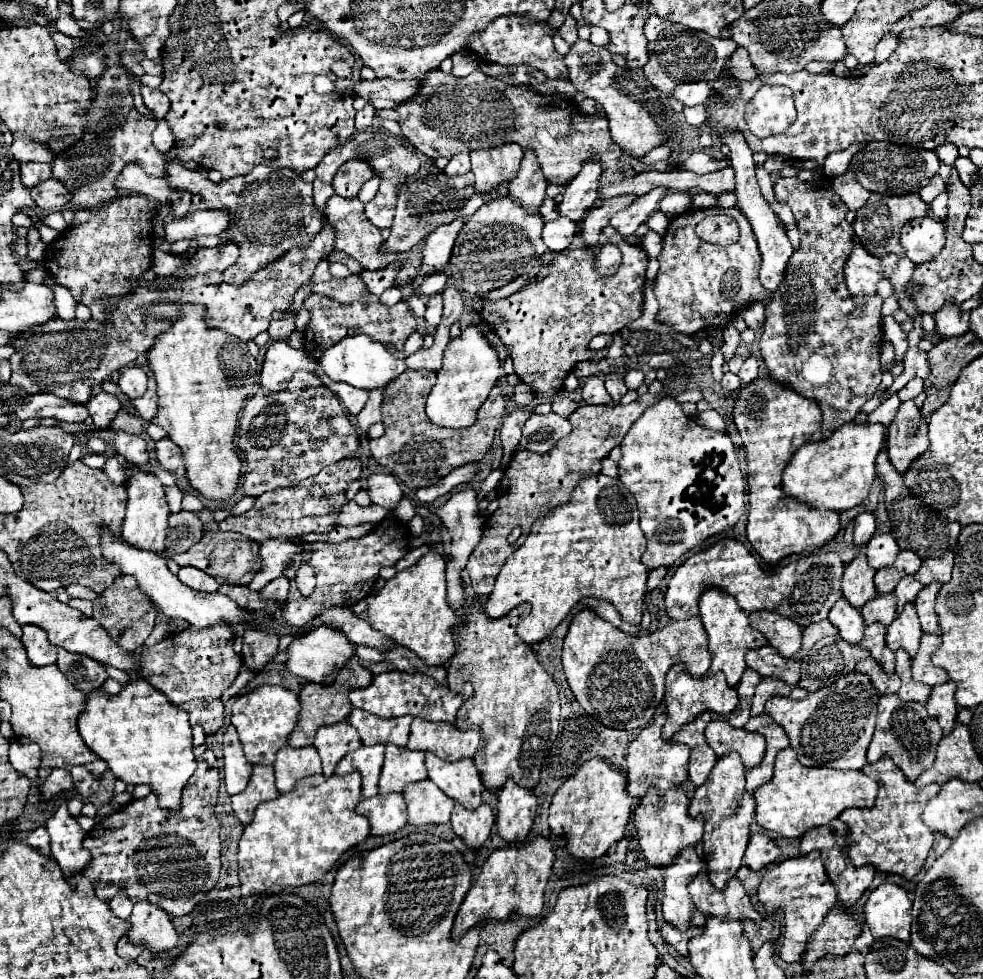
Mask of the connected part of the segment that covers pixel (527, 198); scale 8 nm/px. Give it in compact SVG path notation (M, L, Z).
M525 150L519 176L509 184L509 196L515 202L519 202L519 206L523 206L525 210L537 212L547 198L545 188L547 188L547 180L543 178L543 172L539 170L535 152Z

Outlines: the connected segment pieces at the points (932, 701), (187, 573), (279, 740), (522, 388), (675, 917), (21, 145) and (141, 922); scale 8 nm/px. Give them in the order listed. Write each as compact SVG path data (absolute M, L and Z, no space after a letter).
M945 682L941 686L933 686L925 708L927 708L927 714L931 714L931 718L935 718L939 722L943 732L949 734L955 728L957 712L959 712L959 708L955 704L955 684Z
M181 568L179 570L179 580L193 588L193 590L201 590L201 592L217 592L219 588L219 582L215 582L215 578L211 578L209 574L203 574L201 570L195 570L195 568Z
M259 686L245 696L237 696L231 708L231 724L237 728L247 762L273 766L277 750L287 744L299 722L299 710L297 694L283 686Z
M519 382L514 387L513 400L517 406L529 406L535 398L533 398L533 392L523 382Z
M687 848L679 854L673 866L661 868L665 874L665 898L663 898L663 916L665 922L677 930L687 930L693 918L693 902L687 892L687 884L703 870L701 858L695 854L695 848Z
M31 138L15 140L11 144L11 154L21 164L25 164L25 162L53 162L53 158L55 158L51 154L51 150L47 150L47 146L43 146L39 142L31 142Z
M147 900L137 902L133 906L129 922L133 926L129 932L129 940L147 946L153 956L177 946L179 936L171 924L171 918L157 904L151 904Z

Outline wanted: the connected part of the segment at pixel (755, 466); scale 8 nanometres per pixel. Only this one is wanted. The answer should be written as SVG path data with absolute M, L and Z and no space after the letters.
M771 378L755 380L741 388L735 402L733 418L747 452L749 482L749 518L747 540L767 564L779 564L783 558L799 552L815 552L823 548L841 530L839 514L833 510L815 510L787 498L781 488L781 474L799 446L821 436L821 410L815 400L803 398Z

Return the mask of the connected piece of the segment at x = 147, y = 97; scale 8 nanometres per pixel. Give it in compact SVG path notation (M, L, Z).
M143 86L141 94L143 94L143 104L153 112L155 120L163 120L169 112L169 106L171 106L169 98L161 90L155 90L149 86Z

